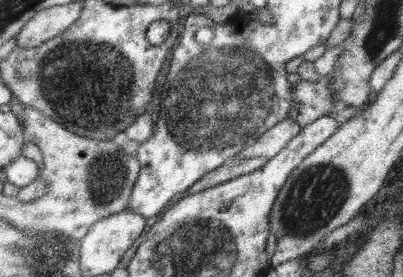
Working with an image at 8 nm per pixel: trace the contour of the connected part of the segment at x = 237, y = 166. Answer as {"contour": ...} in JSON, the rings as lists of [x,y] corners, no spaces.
{"contour":[[[236,157],[236,159],[231,159],[230,161],[222,163],[220,167],[216,167],[216,169],[213,171],[202,175],[202,177],[197,179],[191,187],[186,189],[186,191],[182,191],[174,195],[168,201],[168,203],[166,203],[166,205],[155,215],[155,219],[160,218],[162,213],[168,211],[168,209],[174,206],[174,203],[177,203],[180,199],[197,193],[198,191],[203,191],[210,187],[215,187],[216,185],[225,183],[225,181],[230,181],[230,179],[234,179],[240,175],[245,175],[251,173],[252,171],[259,170],[260,167],[266,163],[266,161],[266,158],[262,157],[254,157],[242,160],[238,160],[238,157]]]}

